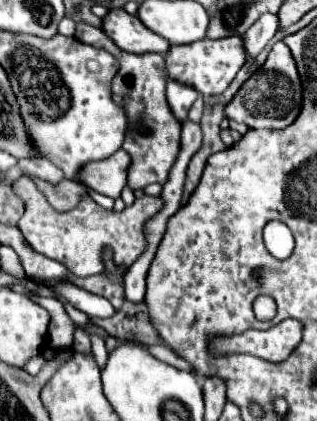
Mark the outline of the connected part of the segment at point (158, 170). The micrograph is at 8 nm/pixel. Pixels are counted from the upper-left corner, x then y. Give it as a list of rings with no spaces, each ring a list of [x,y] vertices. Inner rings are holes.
[[[77,23],[75,37],[87,45],[99,47],[109,51],[119,61],[119,71],[113,77],[113,101],[123,107],[127,115],[127,133],[125,143],[121,145],[131,155],[127,185],[135,189],[143,189],[151,183],[165,183],[167,173],[171,165],[175,163],[177,151],[179,151],[179,135],[181,135],[181,123],[173,117],[169,105],[167,105],[165,75],[165,59],[159,53],[127,53],[119,49],[101,29],[91,27],[87,23]]]

